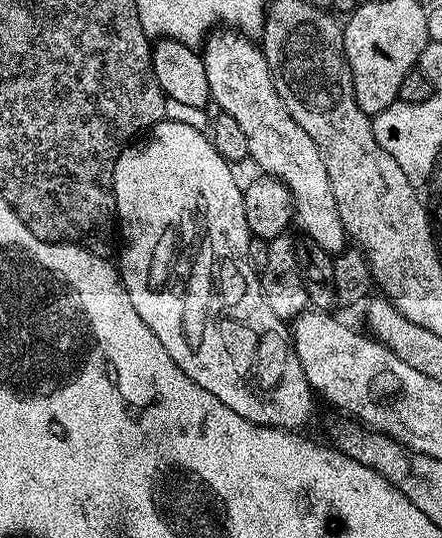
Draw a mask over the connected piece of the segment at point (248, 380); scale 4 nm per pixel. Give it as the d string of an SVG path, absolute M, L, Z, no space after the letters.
M161 120L150 129L145 137L146 144L142 144L139 148L135 146L127 146L120 154L120 158L114 167L114 211L117 219L120 221L120 240L126 245L122 248L122 257L116 260L117 267L120 269L122 284L128 290L128 298L132 298L132 306L136 309L136 314L140 314L140 318L144 318L144 326L148 326L152 330L152 334L156 334L156 338L160 338L160 346L164 346L164 350L168 350L168 358L172 358L172 362L176 362L176 366L180 366L180 370L184 370L184 374L188 374L188 378L192 378L192 382L196 382L208 394L212 394L220 402L224 402L224 406L228 406L228 410L236 410L236 414L240 414L240 418L244 418L253 424L263 424L265 428L284 428L287 430L302 430L302 427L309 422L314 416L314 400L316 401L316 393L311 388L310 383L306 380L304 370L300 366L300 358L296 354L292 343L292 332L288 327L287 321L276 318L275 312L268 307L268 302L262 293L262 281L260 279L259 269L254 268L253 262L249 258L249 242L251 239L248 230L248 222L244 218L244 198L242 197L243 185L238 184L238 180L234 177L231 161L226 160L219 154L214 145L213 139L205 131L193 129L192 126L186 126L181 122Z

